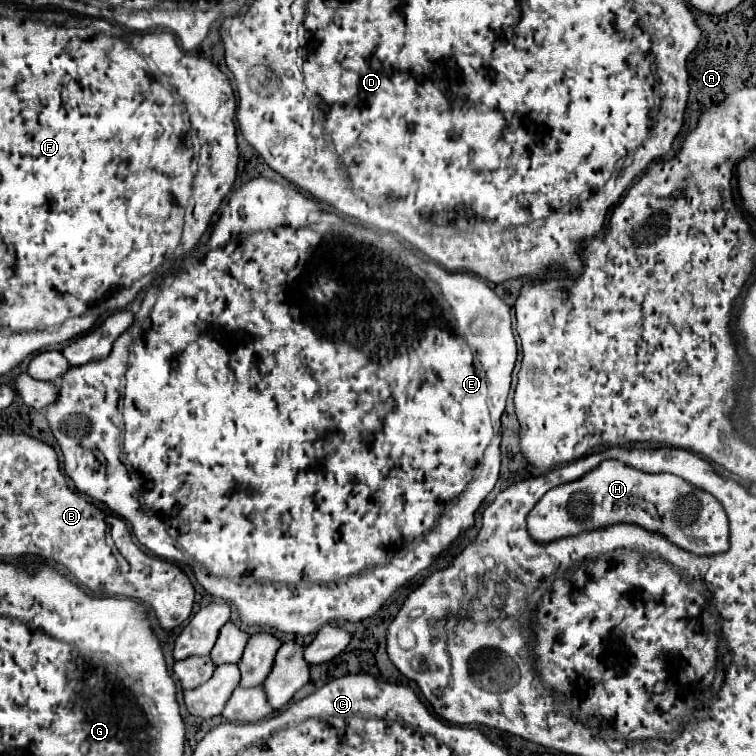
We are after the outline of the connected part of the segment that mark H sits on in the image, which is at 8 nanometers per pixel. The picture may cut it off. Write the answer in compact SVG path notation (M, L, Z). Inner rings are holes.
M606 460L582 478L546 492L528 516L528 532L538 542L552 542L618 522L662 532L694 554L716 554L728 548L728 518L722 504L708 492L672 474L648 474L618 460Z

